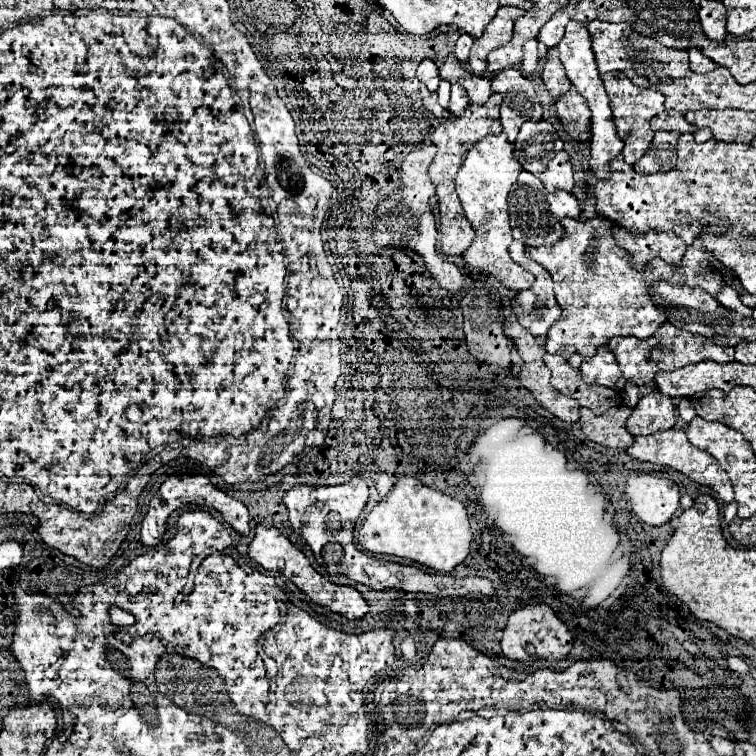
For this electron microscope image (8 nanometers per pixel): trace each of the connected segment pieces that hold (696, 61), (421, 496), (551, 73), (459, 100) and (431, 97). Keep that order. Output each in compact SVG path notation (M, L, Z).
M691 48L689 50L689 64L691 64L691 70L693 72L699 72L699 74L711 72L711 70L717 68L715 62L713 60L707 60L707 56L703 56L697 48Z
M401 476L391 494L365 518L357 540L374 554L405 558L449 574L469 556L471 530L467 510L459 500L423 486L413 476Z
M551 48L547 52L547 60L545 60L545 66L541 70L541 78L545 82L545 88L549 90L553 102L559 100L561 94L569 92L571 88L571 82L569 78L565 76L565 68L563 64L559 64L559 54L557 54L557 48Z
M453 84L451 86L451 100L449 100L449 108L447 110L453 116L461 116L465 108L467 108L467 94L457 84Z
M422 85L421 90L419 90L419 96L421 96L423 106L425 106L425 108L435 117L443 119L450 116L449 112L438 104L436 92L431 92L426 86Z

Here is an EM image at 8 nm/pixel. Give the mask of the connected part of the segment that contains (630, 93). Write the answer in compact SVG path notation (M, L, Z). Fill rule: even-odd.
M607 72L607 74L601 74L601 78L603 78L603 84L605 84L607 96L609 96L609 104L613 108L617 134L625 142L623 158L625 158L627 164L633 166L645 154L645 150L649 148L649 144L653 140L653 130L649 128L649 122L651 122L653 116L657 116L665 110L663 108L663 94L655 92L655 90L649 90L649 88L635 86L623 72Z

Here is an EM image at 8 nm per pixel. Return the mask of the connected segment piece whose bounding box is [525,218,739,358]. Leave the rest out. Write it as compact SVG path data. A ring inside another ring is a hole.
M563 218L559 220L565 236L553 246L525 246L527 256L541 264L553 278L555 300L559 304L561 318L547 332L547 352L569 358L573 354L581 354L583 358L595 356L597 348L607 344L613 336L635 336L649 338L653 332L665 322L665 312L651 304L649 286L655 280L671 280L677 284L699 284L711 296L717 296L723 286L737 288L737 276L725 268L715 256L701 248L701 240L687 248L683 256L683 268L667 268L663 260L655 260L651 268L645 272L635 272L631 268L631 256L623 252L613 236L611 236L611 220L595 218L595 220L575 220Z

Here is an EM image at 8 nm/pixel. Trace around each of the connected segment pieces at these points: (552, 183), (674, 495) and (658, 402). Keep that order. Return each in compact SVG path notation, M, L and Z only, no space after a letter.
M563 150L555 154L555 158L549 162L547 170L539 174L539 178L543 180L545 188L571 192L573 190L573 168L569 162L569 154Z
M633 474L625 484L625 494L639 520L651 526L663 526L679 512L681 494L669 478Z
M655 391L639 400L637 408L627 418L625 428L633 436L641 436L657 430L669 430L675 426L676 420L675 406L671 398Z

